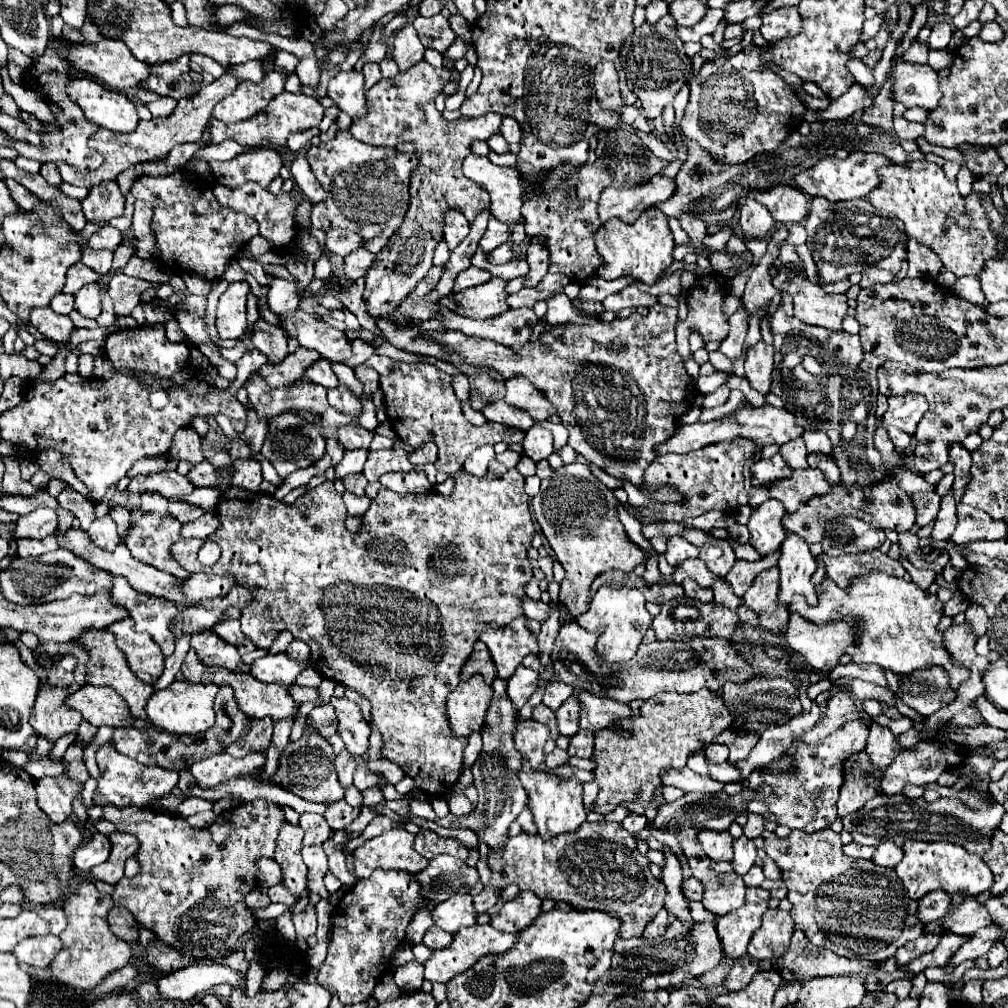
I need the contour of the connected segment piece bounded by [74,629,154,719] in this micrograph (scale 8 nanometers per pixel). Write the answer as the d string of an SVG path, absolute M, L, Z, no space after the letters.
M90 629L90 631L82 633L78 639L74 639L74 643L82 645L88 651L88 655L90 655L90 661L86 665L86 681L90 685L108 685L108 687L114 687L126 699L132 715L136 719L146 719L144 707L146 707L146 701L150 699L150 695L154 693L152 685L142 683L138 677L134 677L132 669L126 663L126 655L116 647L114 633L106 631L106 629Z

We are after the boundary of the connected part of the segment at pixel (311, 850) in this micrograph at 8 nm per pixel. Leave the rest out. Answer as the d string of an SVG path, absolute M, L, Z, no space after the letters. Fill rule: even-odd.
M302 847L302 859L308 867L308 891L329 899L330 893L324 887L324 877L328 871L328 859L326 859L324 849L322 847Z

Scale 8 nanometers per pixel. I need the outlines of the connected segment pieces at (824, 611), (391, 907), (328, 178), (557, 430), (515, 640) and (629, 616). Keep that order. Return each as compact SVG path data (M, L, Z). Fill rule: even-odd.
M878 571L874 575L864 575L862 579L854 579L848 591L834 585L834 581L824 579L816 587L816 593L818 593L816 607L810 607L806 599L802 599L800 595L790 605L790 613L800 613L804 619L810 619L818 625L838 619L850 623L862 639L860 645L854 645L850 647L850 651L846 651L848 655L852 655L854 663L876 663L898 675L908 675L916 669L942 667L948 673L948 685L954 691L958 691L960 683L970 677L968 667L960 667L952 661L950 653L944 647L944 637L938 631L940 617L944 615L942 601L930 591L920 589L916 583L892 575L882 575ZM836 607L846 607L850 611L850 617L840 617L836 613Z
M378 869L368 879L360 879L354 889L342 895L334 909L328 955L318 969L316 981L326 989L332 987L342 1005L366 1001L378 979L388 971L392 953L404 941L406 927L422 901L414 875L406 871Z
M338 131L332 141L306 151L312 173L328 193L328 199L312 209L312 227L340 227L358 233L362 239L392 237L410 207L410 173L418 167L414 153L398 153L390 147L358 143L350 131Z
M548 420L540 421L540 425L543 427L550 429L553 435L553 439L556 442L556 448L554 448L554 452L559 453L559 451L567 444L568 442L568 431L567 429L560 423L554 424Z
M526 617L514 619L508 627L486 627L480 641L490 649L494 667L500 679L514 675L526 655L540 655L538 639L526 629Z
M600 587L590 603L590 609L584 615L580 615L576 621L586 631L598 635L596 653L600 657L604 657L606 661L630 661L636 655L638 645L642 643L642 639L652 623L652 617L646 611L644 603L646 603L646 599L640 589Z

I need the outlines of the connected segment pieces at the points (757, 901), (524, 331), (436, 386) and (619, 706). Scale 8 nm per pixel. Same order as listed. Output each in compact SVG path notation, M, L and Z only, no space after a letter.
M760 887L746 889L746 903L718 919L718 937L722 941L724 953L738 959L746 953L746 945L752 933L762 925L762 915L768 909L770 893Z
M438 305L442 319L432 319L432 329L456 329L466 335L488 337L500 341L502 345L526 345L532 335L532 327L538 323L538 317L532 309L508 309L506 313L498 315L498 319L484 319L474 321L460 315L454 315L442 305Z
M372 355L366 365L380 373L380 389L384 391L386 415L398 437L410 447L418 449L422 443L432 441L440 449L436 469L446 475L454 475L462 469L462 463L470 451L480 445L496 445L504 439L506 427L498 423L486 423L482 427L466 421L460 409L460 399L454 395L451 376L427 363L394 361L390 357Z
M588 691L580 693L578 699L582 703L580 729L600 731L604 727L614 725L614 731L620 731L620 727L616 725L618 719L630 719L630 717L640 715L640 709L630 709L626 703L618 703L618 701L612 701L608 697L598 697L598 695L592 695Z

